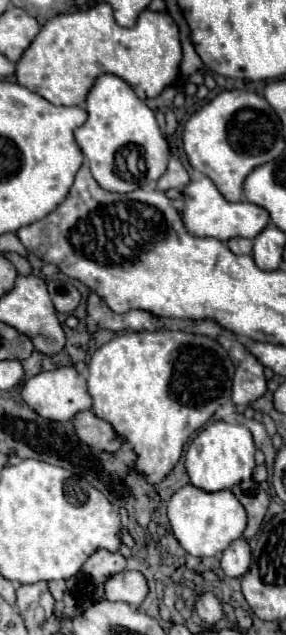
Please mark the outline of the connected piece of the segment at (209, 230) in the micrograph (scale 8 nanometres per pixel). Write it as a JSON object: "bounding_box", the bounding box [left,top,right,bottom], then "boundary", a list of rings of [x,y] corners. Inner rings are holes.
{"bounding_box":[179,177,269,241],"boundary":[[[209,177],[193,179],[181,189],[181,193],[183,193],[181,197],[183,207],[179,209],[179,215],[185,223],[185,229],[195,237],[213,237],[219,241],[229,241],[231,237],[253,239],[269,225],[269,213],[263,207],[247,201],[237,201],[237,203],[225,201]]]}

